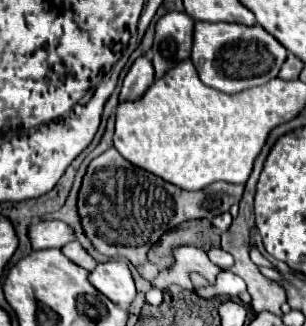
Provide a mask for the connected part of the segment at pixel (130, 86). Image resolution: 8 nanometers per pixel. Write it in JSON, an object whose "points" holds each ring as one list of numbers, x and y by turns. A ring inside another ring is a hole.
{"points":[[137,58,123,80,119,100,141,98,149,90,149,86,153,84,153,80,155,80,153,78,153,64,147,58]]}

